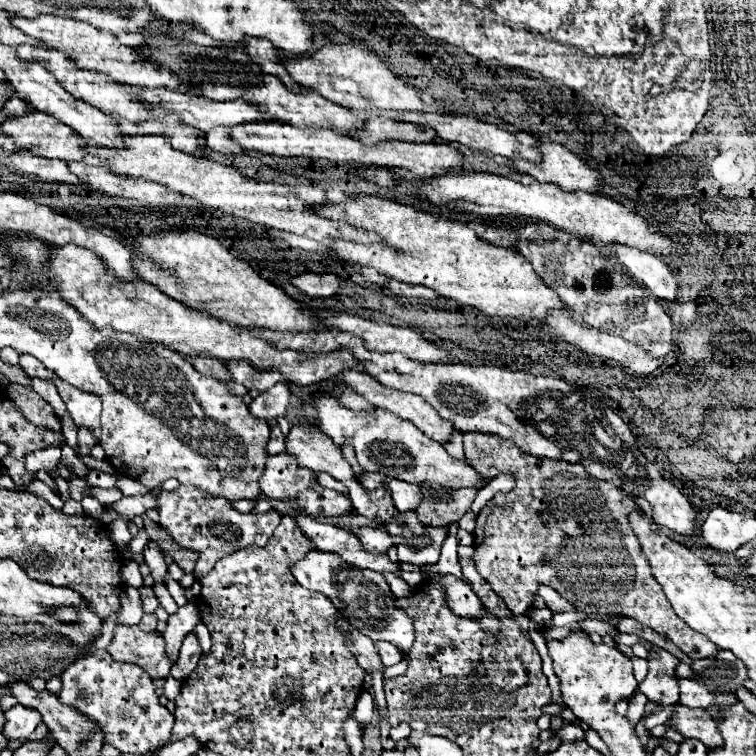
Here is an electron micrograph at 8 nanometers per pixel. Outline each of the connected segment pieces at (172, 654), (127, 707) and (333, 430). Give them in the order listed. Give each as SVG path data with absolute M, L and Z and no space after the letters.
M189 602L189 604L183 606L183 608L179 608L177 614L169 616L167 628L165 628L165 632L163 632L163 638L165 638L167 656L169 656L171 662L177 662L179 648L181 648L181 642L183 642L185 634L191 632L199 622L201 622L201 618L199 618L197 606L195 606L193 602Z
M97 650L87 658L79 658L61 674L59 702L73 706L85 718L99 726L103 742L113 744L119 752L147 754L171 740L173 714L159 704L151 678L135 664L117 662L107 650Z
M319 394L311 398L311 406L317 410L317 428L333 438L337 446L351 444L357 452L357 460L361 468L367 472L381 472L387 478L399 478L405 482L429 482L439 484L445 488L467 488L477 486L481 488L481 476L465 462L455 460L445 452L441 444L425 436L413 422L403 420L391 412L375 408L375 412L361 410L355 412L343 406L331 394Z

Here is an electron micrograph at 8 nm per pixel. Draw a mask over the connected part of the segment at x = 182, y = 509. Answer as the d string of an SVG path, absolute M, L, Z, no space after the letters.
M179 486L173 492L161 490L157 494L157 512L161 516L161 528L167 530L167 534L171 534L171 538L181 548L193 550L199 556L193 572L197 580L209 574L223 556L233 554L235 550L247 548L251 544L265 546L281 520L281 514L277 510L269 510L265 514L239 514L231 508L229 500L221 500L219 496L213 498L201 492L191 496L191 486Z

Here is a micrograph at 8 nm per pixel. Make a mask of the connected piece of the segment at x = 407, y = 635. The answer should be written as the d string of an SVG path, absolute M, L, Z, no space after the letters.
M309 552L309 556L305 556L305 560L299 560L297 564L291 566L293 568L293 576L295 580L307 588L307 590L315 590L321 594L327 594L333 604L337 604L341 616L355 626L361 634L369 636L371 640L387 640L391 644L395 644L397 648L403 650L403 654L409 654L409 648L415 642L415 630L411 626L401 626L401 624L387 624L387 618L383 618L383 608L385 608L385 598L391 596L389 584L387 580L371 570L361 570L355 568L353 564L345 564L345 560L341 560L339 556L329 556L329 552Z

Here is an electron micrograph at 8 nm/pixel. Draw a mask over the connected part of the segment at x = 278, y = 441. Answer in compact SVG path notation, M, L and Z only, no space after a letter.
M279 426L271 430L271 438L269 438L269 454L281 454L285 452L285 436L281 434Z

